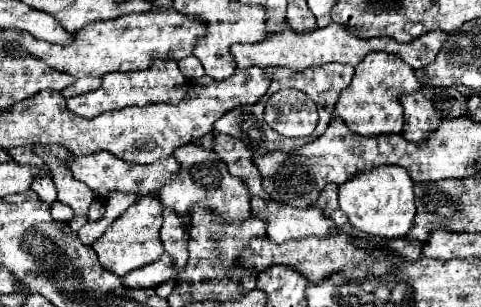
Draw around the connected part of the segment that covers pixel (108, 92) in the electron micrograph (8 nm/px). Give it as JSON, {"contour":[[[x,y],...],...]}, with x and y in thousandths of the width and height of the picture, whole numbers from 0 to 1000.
{"contour":[[[318,192],[314,218],[301,231],[272,231],[272,238],[222,238],[214,251],[214,283],[206,283],[202,296],[177,303],[177,309],[160,309],[148,316],[139,329],[143,362],[152,362],[164,381],[177,388],[193,388],[210,368],[227,368],[239,355],[256,355],[256,349],[301,349],[301,342],[318,342],[318,336],[372,336],[385,303],[389,303],[393,264],[376,244],[368,199],[360,192]]]}

